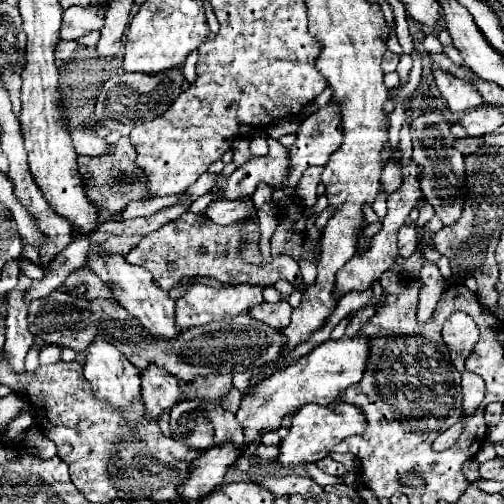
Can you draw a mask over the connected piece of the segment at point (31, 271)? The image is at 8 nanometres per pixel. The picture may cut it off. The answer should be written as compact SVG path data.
M22 257L18 261L20 263L21 273L23 273L25 276L31 279L38 279L38 280L40 280L40 278L44 276L44 269L41 266L33 264L24 257Z

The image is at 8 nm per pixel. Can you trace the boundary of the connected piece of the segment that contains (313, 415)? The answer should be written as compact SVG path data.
M308 404L300 408L292 418L292 428L288 436L280 442L280 456L276 458L284 466L298 466L302 462L318 462L324 458L340 440L348 436L356 436L364 432L368 422L364 420L364 414L354 404L334 404L334 406L320 406L320 404Z

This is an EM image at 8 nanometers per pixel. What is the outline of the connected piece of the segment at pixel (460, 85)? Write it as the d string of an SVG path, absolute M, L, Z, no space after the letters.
M436 64L432 68L434 68L434 80L436 80L436 84L438 84L438 88L440 88L442 96L446 98L448 108L452 112L464 114L464 112L470 112L470 110L484 104L482 94L476 92L476 88L470 82L442 72Z

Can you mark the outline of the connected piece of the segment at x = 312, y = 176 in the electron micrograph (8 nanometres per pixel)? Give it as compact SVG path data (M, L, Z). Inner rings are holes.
M312 166L308 168L308 172L304 172L302 180L296 186L296 192L300 194L302 202L306 206L314 206L316 204L316 188L320 184L320 174L322 174L324 166Z

